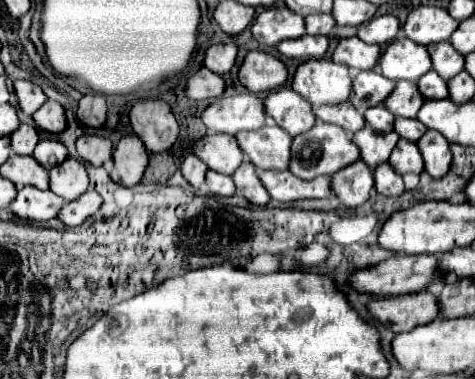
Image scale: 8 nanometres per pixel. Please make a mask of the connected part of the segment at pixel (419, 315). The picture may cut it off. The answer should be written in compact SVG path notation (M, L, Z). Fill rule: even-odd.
M431 292L377 298L369 304L369 310L375 318L389 324L397 334L409 332L415 326L421 326L441 316L439 298Z

